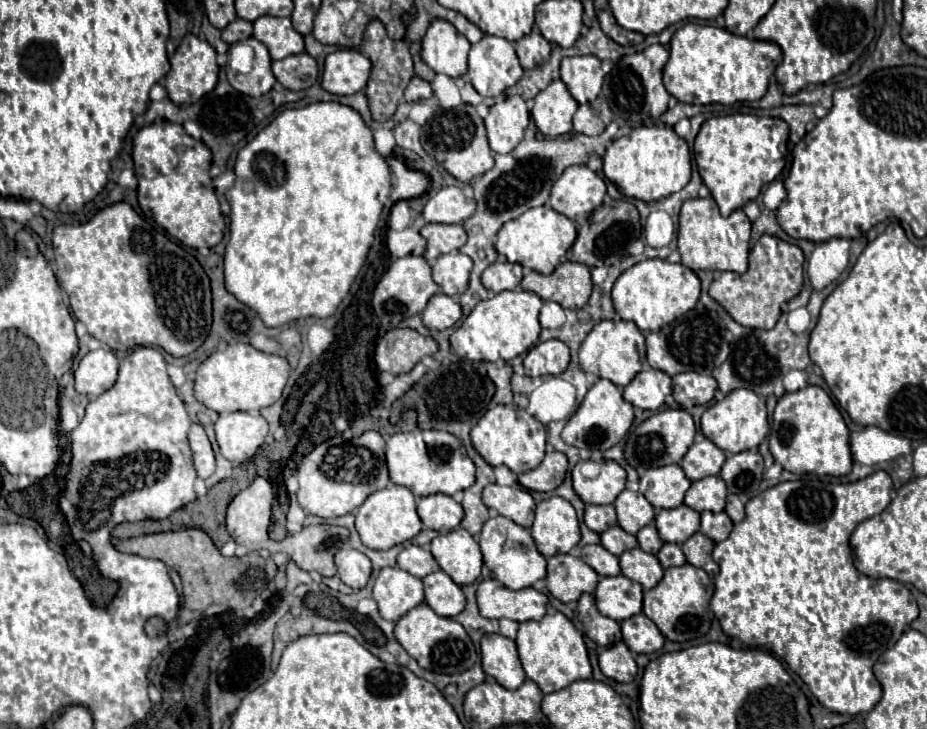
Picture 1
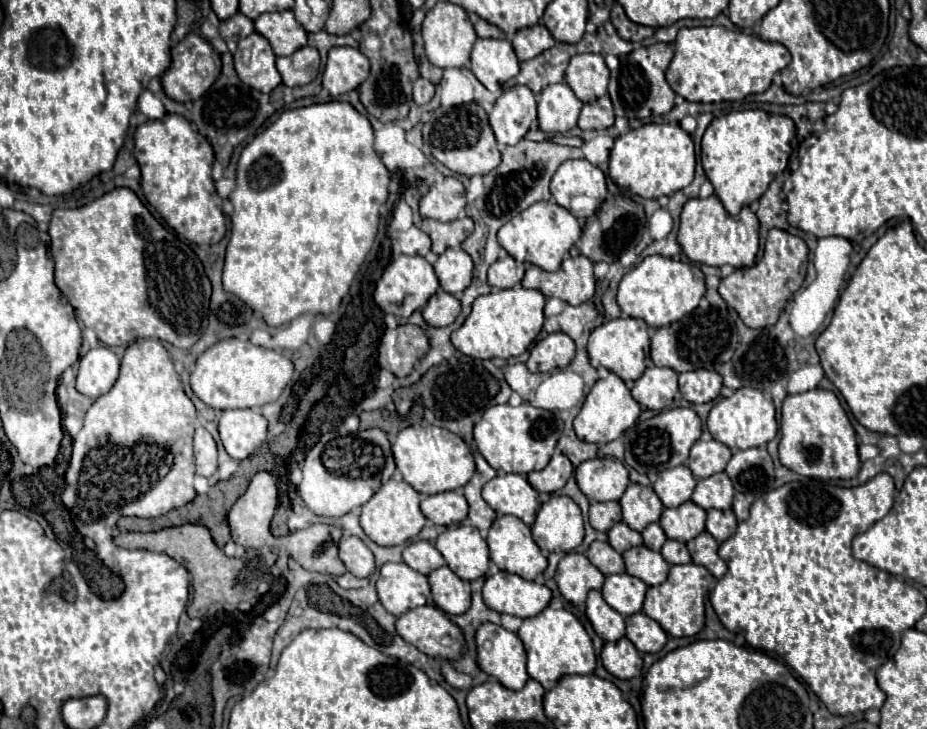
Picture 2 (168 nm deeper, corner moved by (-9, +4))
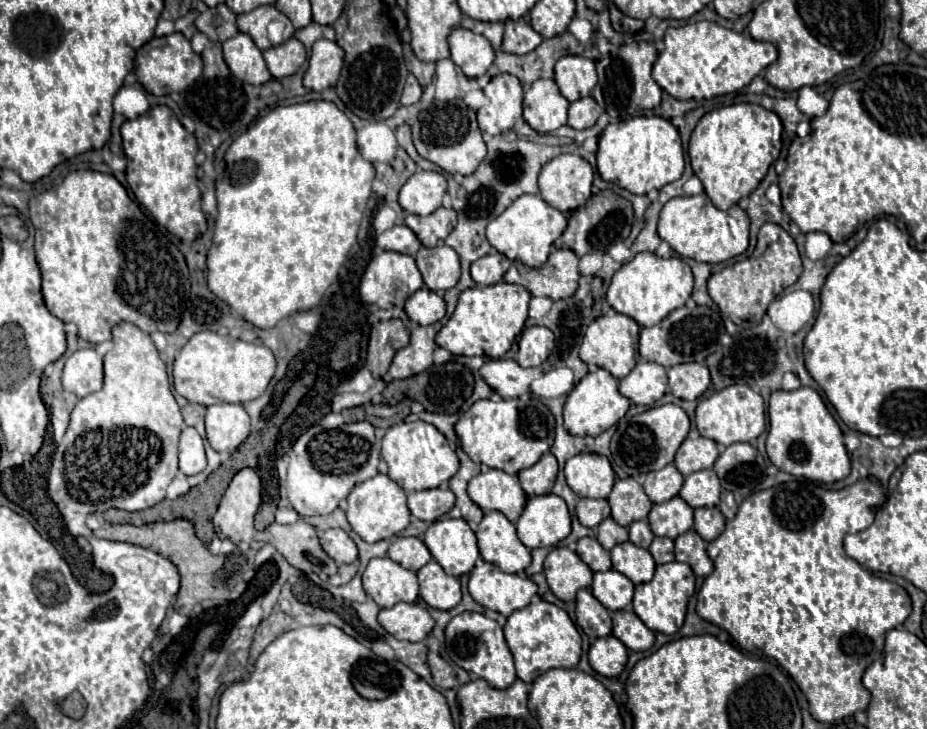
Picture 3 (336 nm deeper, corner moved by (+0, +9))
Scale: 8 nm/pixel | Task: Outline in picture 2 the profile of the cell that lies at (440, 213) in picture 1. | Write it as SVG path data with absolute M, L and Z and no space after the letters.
M445 177L441 183L435 183L419 201L419 213L421 217L431 217L447 223L459 219L465 205L467 197L463 183L455 177Z

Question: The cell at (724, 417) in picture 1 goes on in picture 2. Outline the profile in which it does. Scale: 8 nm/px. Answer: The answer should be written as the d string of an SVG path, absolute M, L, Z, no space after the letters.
M753 387L737 389L729 399L719 399L707 417L707 429L715 441L725 443L731 451L767 445L777 435L777 419L773 399Z

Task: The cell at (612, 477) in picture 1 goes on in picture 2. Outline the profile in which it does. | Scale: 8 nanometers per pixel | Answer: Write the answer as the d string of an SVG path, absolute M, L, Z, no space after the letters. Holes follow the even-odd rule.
M615 457L583 461L575 469L575 479L589 501L619 501L631 483L629 471ZM599 463L603 465L601 471L597 469Z

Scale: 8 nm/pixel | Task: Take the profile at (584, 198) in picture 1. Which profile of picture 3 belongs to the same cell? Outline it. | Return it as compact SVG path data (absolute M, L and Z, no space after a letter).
M560 154L552 158L540 172L540 196L560 212L572 212L580 206L576 194L590 198L592 166L576 154Z

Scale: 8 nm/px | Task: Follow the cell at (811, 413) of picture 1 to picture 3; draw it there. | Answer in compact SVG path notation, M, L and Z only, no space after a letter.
M798 388L792 392L772 392L768 402L768 418L770 430L766 438L766 452L778 470L824 484L838 482L850 474L850 456L844 446L842 430L816 390Z

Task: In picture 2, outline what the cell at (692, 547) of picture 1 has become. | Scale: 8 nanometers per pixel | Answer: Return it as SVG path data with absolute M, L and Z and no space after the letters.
M703 531L701 535L697 535L695 539L691 539L687 543L687 549L693 557L693 563L707 567L717 579L727 571L727 563L717 555L719 543L715 541L715 537L707 531Z

